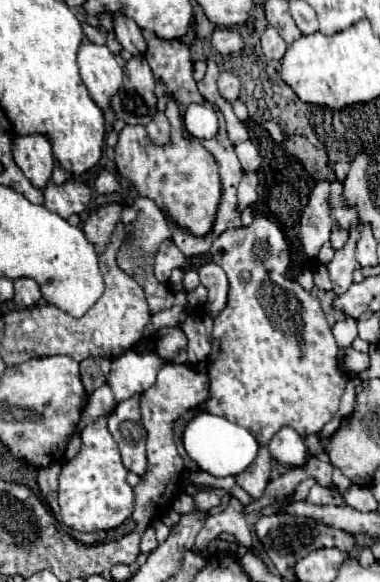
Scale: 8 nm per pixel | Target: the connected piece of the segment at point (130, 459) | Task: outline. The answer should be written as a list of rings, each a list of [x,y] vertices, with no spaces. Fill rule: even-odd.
[[[139,396],[123,400],[109,416],[109,432],[119,446],[123,464],[129,472],[143,474],[147,470],[145,458],[145,428],[139,414]]]

